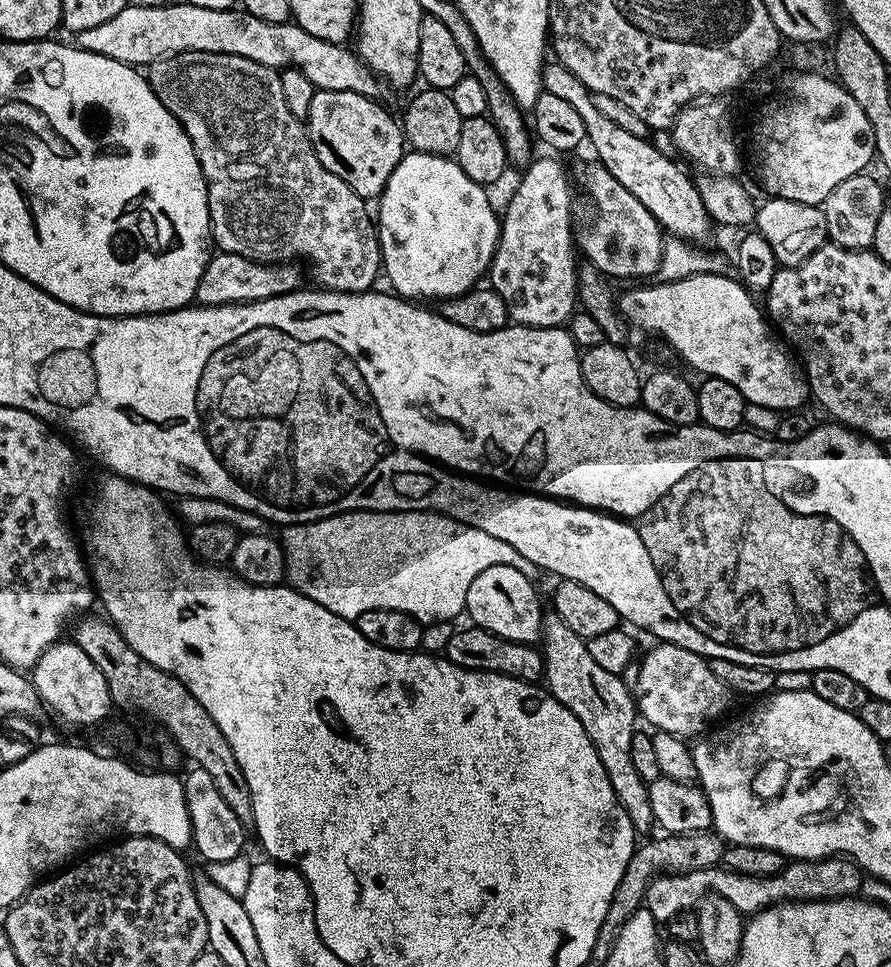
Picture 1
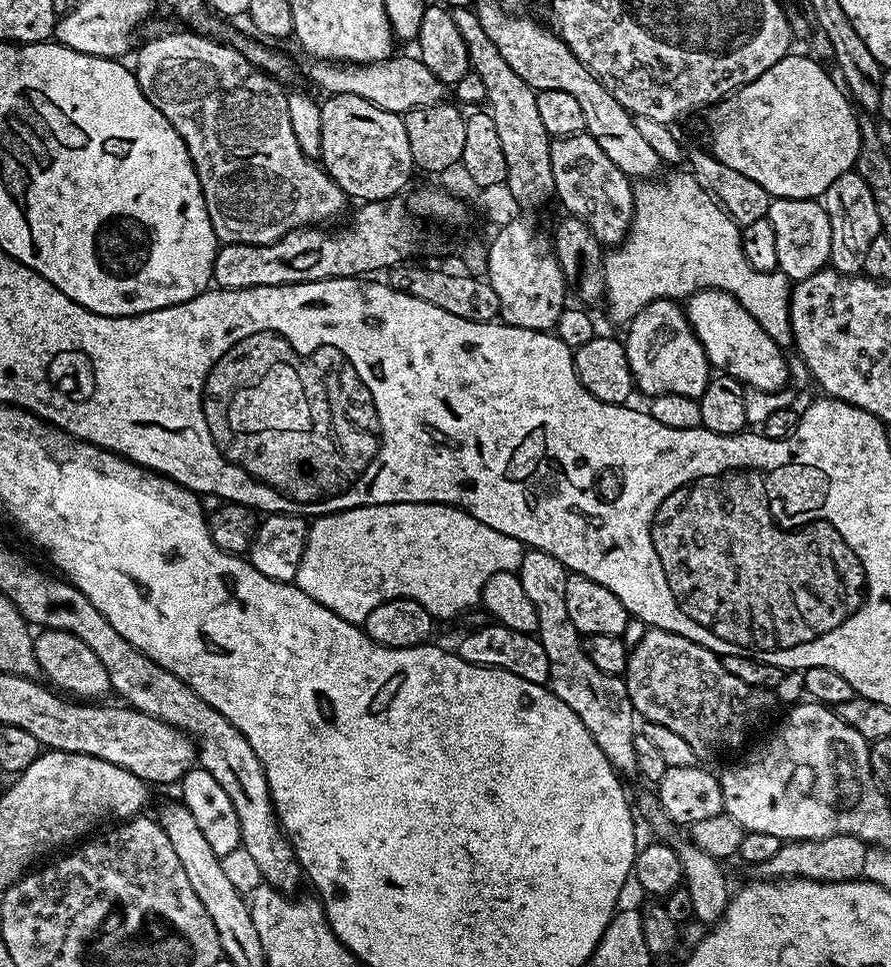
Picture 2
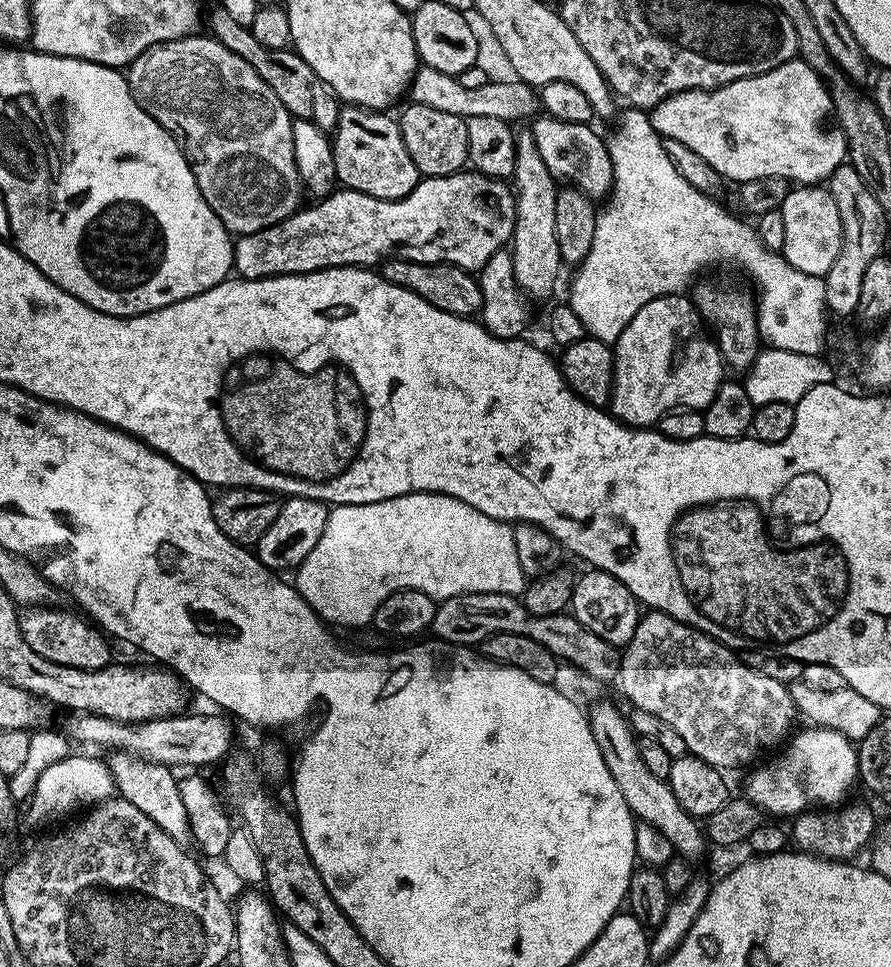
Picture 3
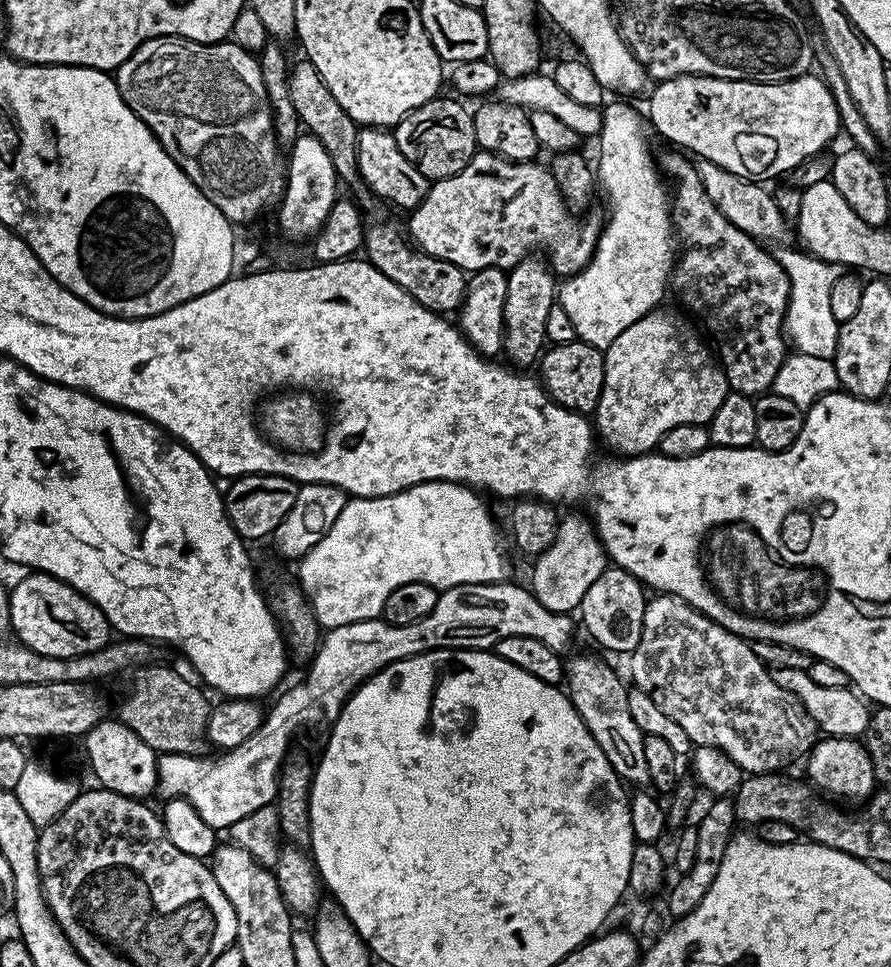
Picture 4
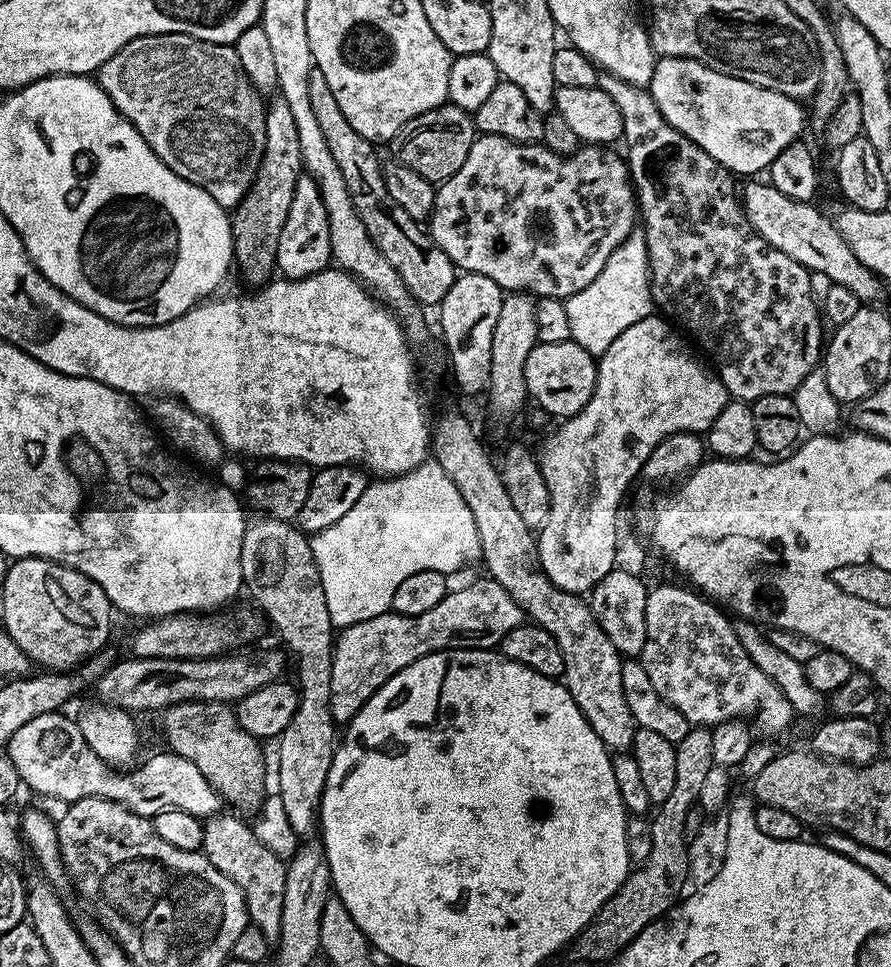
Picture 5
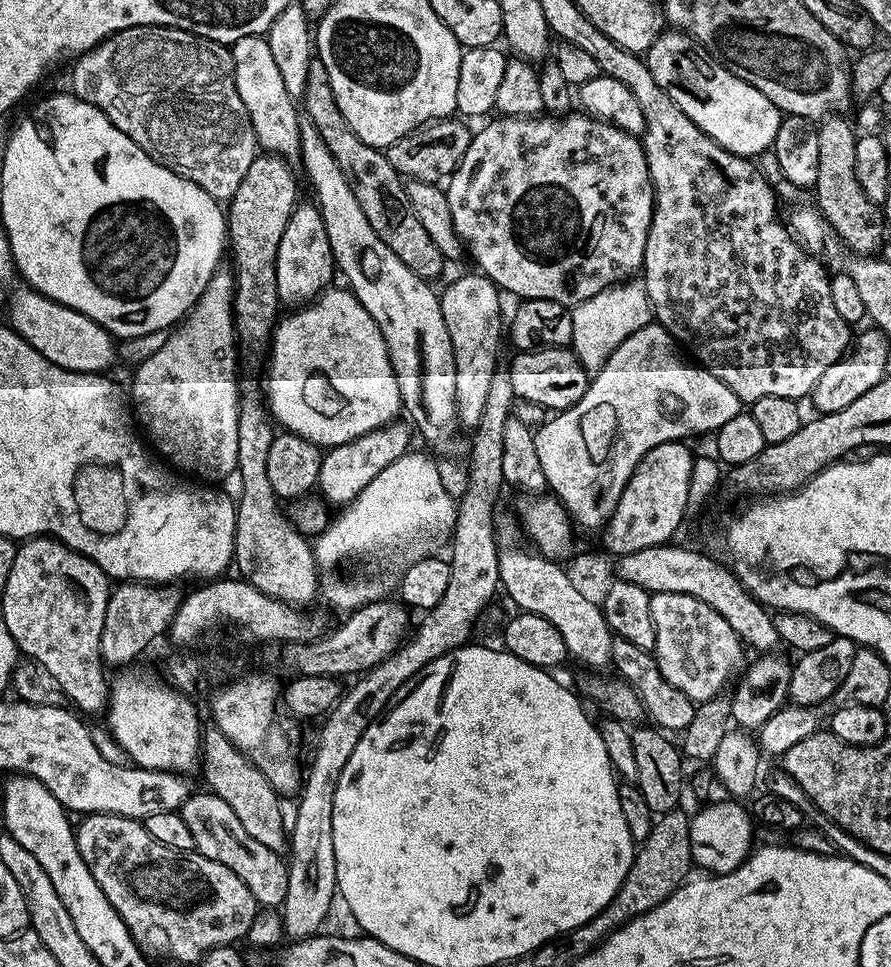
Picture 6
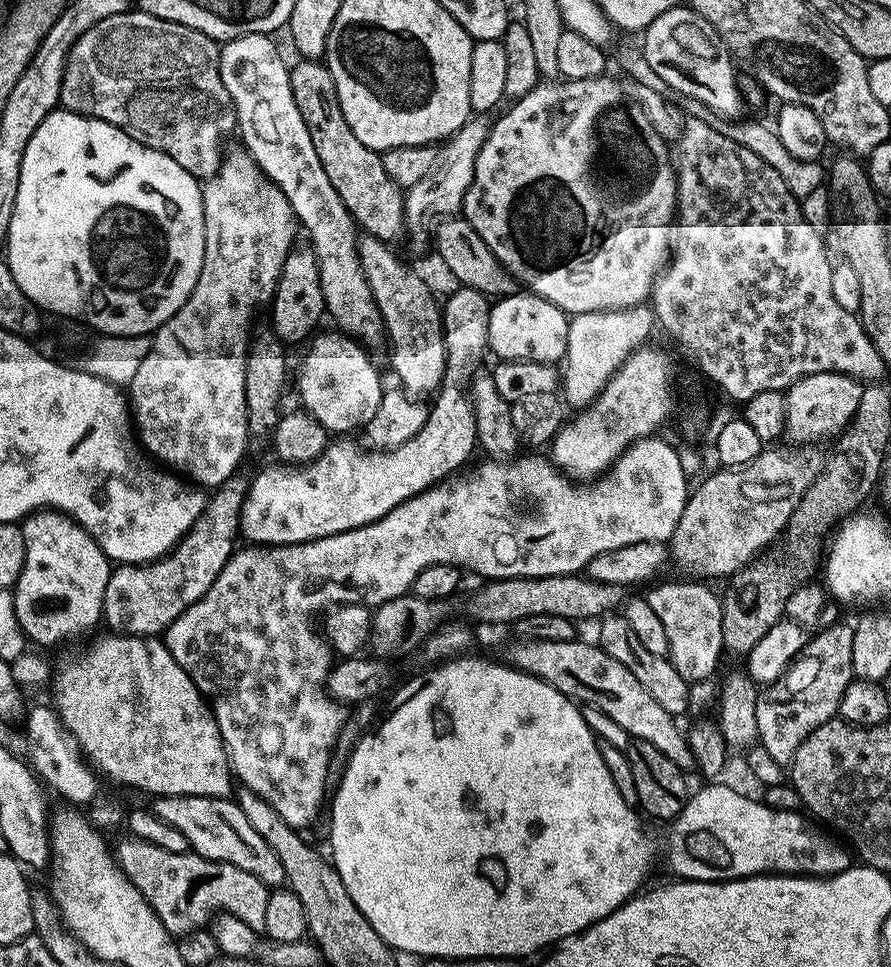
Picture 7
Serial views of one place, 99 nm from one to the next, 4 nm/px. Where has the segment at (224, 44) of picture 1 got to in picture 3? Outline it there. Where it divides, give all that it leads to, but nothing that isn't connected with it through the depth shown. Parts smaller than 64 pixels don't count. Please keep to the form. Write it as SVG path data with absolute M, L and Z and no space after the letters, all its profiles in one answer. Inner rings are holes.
M417 67L410 85L411 103L422 106L434 106L434 110L443 110L445 114L461 116L463 120L470 118L502 118L509 122L517 122L520 118L532 118L541 111L540 101L533 85L523 80L509 78L509 80L493 79L487 84L478 86L475 90L466 90L459 78L450 74L442 74L442 70Z

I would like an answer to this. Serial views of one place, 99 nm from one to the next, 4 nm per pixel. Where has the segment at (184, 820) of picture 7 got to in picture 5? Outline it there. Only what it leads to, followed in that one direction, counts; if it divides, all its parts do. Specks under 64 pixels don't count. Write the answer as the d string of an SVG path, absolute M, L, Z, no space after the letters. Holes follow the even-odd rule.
M213 815L203 821L204 856L242 890L251 927L262 930L269 942L275 942L280 939L282 898L286 894L288 865L258 840L253 827L249 823L243 824L239 815L224 815Z

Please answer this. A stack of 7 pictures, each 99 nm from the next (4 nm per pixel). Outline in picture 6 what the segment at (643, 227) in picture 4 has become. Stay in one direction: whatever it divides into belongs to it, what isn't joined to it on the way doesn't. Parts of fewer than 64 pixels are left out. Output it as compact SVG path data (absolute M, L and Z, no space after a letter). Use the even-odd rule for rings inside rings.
M632 278L627 282L617 282L610 288L603 288L594 298L586 298L580 304L571 309L572 313L572 342L571 349L582 362L582 366L590 374L595 374L634 334L634 330L642 330L642 326L653 323L652 303L648 301L648 295L643 283L639 279Z

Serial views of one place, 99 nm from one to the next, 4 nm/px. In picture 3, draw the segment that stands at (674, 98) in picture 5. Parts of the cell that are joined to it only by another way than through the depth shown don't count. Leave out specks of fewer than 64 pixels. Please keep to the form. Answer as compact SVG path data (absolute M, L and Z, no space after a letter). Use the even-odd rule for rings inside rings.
M799 58L761 76L747 76L723 84L721 88L679 92L651 109L650 115L659 136L664 140L682 142L682 146L690 146L690 150L706 158L706 162L710 162L710 166L714 166L716 173L725 181L743 182L777 176L780 180L800 186L816 186L827 181L834 169L845 163L848 155L848 143L836 120L828 87L818 73Z

